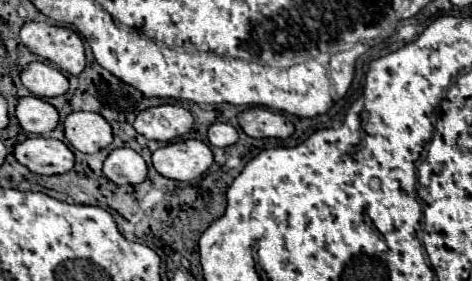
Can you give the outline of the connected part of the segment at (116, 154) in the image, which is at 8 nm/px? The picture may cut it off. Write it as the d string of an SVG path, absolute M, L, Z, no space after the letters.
M123 147L109 153L103 165L103 173L115 185L137 185L147 177L147 163L137 151Z

